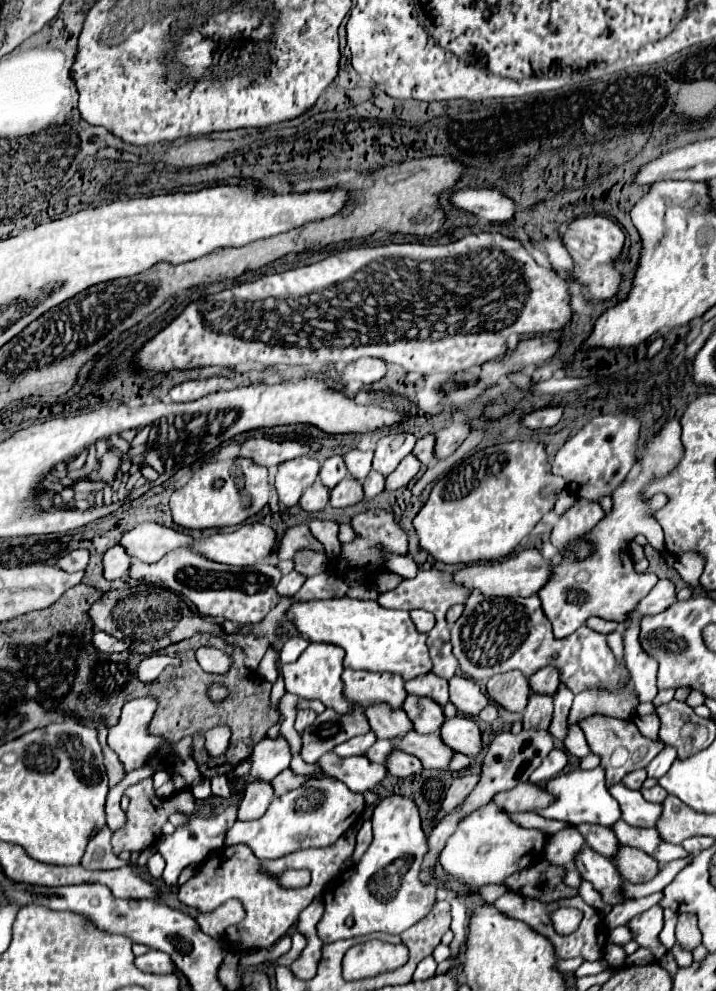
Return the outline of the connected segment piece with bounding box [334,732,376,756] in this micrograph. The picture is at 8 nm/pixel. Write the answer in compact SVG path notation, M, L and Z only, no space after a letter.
M368 732L364 736L354 736L348 742L340 744L338 748L334 748L334 752L338 756L356 756L356 754L366 754L366 750L376 742L374 732Z

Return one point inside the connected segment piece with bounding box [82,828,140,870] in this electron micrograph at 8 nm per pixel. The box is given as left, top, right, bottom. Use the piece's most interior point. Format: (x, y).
(99, 856)

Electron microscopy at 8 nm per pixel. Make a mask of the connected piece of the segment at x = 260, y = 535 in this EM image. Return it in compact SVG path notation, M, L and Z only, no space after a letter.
M244 524L240 530L230 534L212 534L208 538L196 538L192 550L200 556L228 564L228 566L250 566L264 560L276 542L276 534L264 524Z

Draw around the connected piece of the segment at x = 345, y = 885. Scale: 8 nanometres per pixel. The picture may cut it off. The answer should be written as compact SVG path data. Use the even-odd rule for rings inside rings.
M392 794L380 800L372 814L372 826L374 840L360 858L360 862L334 876L324 890L324 914L318 922L318 938L324 944L354 936L366 936L372 932L400 934L406 928L414 926L414 922L422 920L422 916L426 916L436 902L436 890L440 886L440 880L434 874L426 884L418 878L422 870L422 860L428 854L428 840L422 830L422 818L418 814L418 806L414 804L414 800L400 794Z

